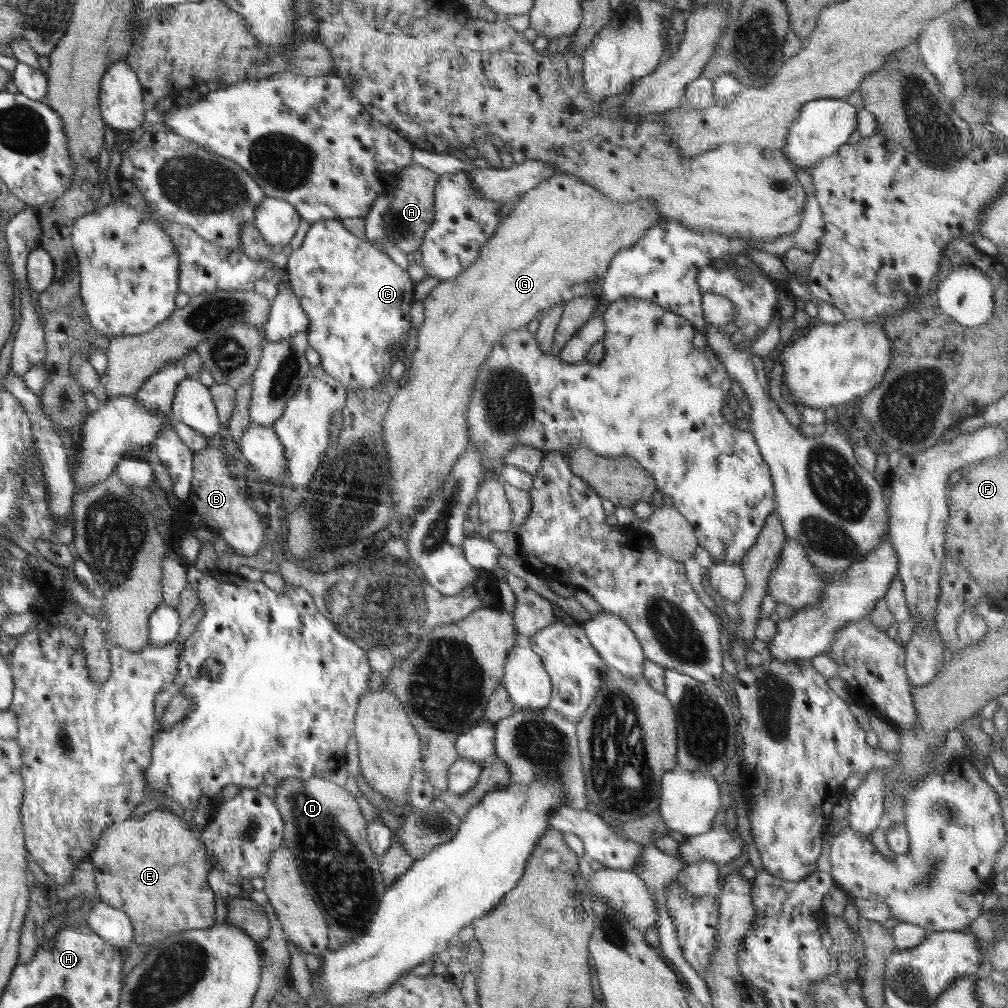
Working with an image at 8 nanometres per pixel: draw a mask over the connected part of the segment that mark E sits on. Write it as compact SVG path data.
M155 809L138 820L112 823L97 842L92 855L93 876L97 884L98 899L126 912L134 924L136 944L153 944L180 931L210 928L215 923L215 894L208 888L206 876L210 872L206 864L207 849L194 836L194 827L170 810Z

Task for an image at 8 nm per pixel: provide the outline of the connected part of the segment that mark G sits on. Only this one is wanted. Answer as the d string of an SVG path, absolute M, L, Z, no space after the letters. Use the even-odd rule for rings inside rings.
M558 173L548 180L544 180L537 184L532 190L525 193L523 197L514 205L514 209L504 217L499 228L494 232L492 239L485 244L481 250L480 257L475 264L472 264L466 271L460 272L456 278L440 281L424 298L424 322L418 329L416 340L418 345L414 350L410 368L408 368L409 380L400 386L400 391L390 398L388 410L384 415L384 425L382 425L382 440L386 444L388 450L388 462L390 462L390 472L392 472L392 502L394 502L394 512L398 512L402 518L413 518L428 504L428 500L436 493L436 490L444 484L448 474L452 472L452 466L458 462L458 458L464 454L469 446L470 434L468 434L468 426L466 426L466 407L470 401L470 393L472 393L472 385L476 379L478 368L486 361L488 354L492 351L494 343L500 341L500 337L510 330L518 330L527 328L528 323L539 318L552 305L556 305L561 300L567 297L569 289L572 285L582 284L594 275L604 276L612 258L620 251L626 248L631 248L644 235L644 232L654 225L660 224L660 213L656 209L656 205L650 199L638 199L631 203L623 203L620 201L612 201L608 199L604 193L598 189L588 185L586 181L568 175L568 173Z

